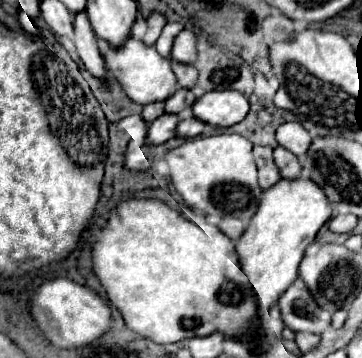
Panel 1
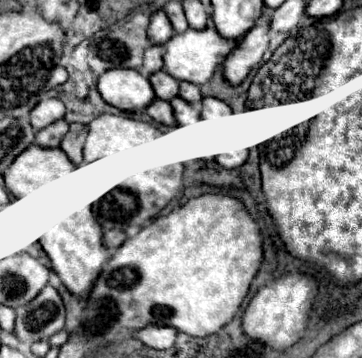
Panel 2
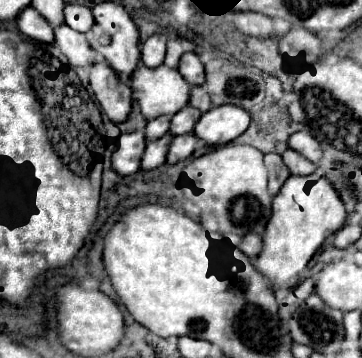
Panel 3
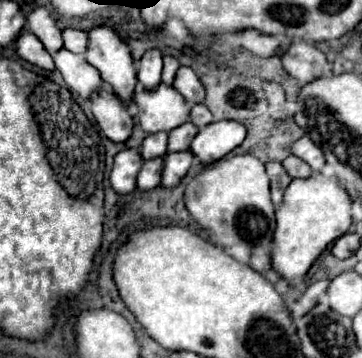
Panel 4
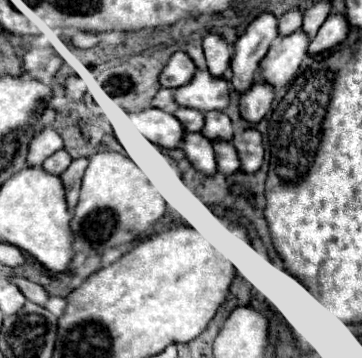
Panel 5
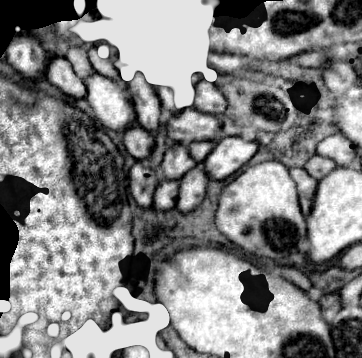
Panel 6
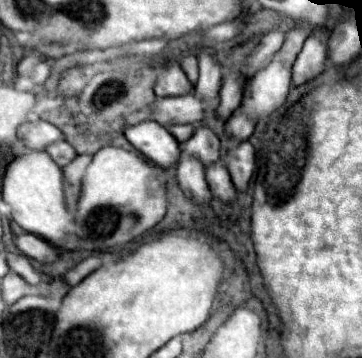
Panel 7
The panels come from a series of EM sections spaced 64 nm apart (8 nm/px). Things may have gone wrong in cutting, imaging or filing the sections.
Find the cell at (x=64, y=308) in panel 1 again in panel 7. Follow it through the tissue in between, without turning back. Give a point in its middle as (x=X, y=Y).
(x=231, y=350)

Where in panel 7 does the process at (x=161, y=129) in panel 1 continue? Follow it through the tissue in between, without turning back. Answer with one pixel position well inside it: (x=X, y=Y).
(x=220, y=186)

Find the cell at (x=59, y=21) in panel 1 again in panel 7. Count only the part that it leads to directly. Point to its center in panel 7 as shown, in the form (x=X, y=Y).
(x=268, y=91)

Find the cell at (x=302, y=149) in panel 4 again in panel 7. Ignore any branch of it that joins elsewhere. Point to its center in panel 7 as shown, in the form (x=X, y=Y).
(x=35, y=134)

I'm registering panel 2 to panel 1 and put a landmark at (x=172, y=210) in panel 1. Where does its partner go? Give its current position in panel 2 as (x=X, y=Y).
(x=193, y=197)

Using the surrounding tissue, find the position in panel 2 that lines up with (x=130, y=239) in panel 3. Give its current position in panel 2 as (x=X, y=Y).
(x=227, y=236)

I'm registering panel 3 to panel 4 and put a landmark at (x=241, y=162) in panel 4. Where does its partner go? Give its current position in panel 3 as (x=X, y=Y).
(x=242, y=152)

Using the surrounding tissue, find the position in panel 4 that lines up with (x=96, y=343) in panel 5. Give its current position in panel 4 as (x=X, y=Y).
(x=265, y=347)

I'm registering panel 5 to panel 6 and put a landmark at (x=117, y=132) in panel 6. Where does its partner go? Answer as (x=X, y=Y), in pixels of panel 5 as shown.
(x=274, y=100)

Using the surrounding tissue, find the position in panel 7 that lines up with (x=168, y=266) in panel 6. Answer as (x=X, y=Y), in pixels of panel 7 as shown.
(x=218, y=246)

